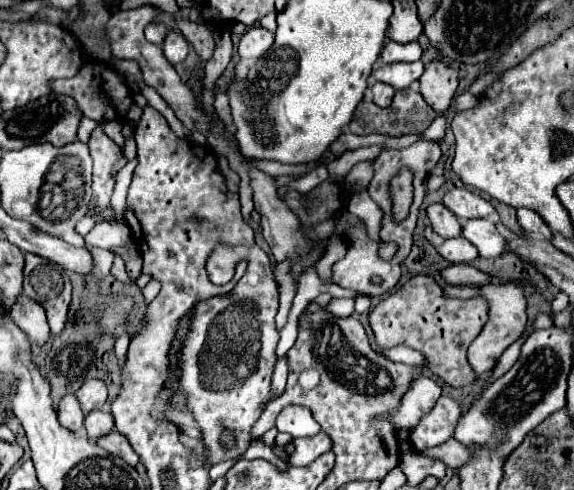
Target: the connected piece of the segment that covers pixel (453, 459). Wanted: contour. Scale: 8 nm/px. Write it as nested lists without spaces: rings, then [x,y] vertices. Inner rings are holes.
[[[449,439],[445,445],[439,445],[437,449],[429,449],[429,453],[425,453],[425,455],[445,461],[445,465],[451,467],[451,469],[467,465],[467,461],[471,459],[469,447],[465,447],[463,443],[459,443],[455,439]]]

